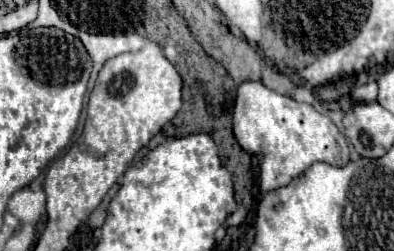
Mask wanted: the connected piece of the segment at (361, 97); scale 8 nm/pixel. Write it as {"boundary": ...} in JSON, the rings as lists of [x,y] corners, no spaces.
{"boundary":[[[368,81],[366,85],[360,85],[360,87],[352,87],[350,91],[350,97],[354,101],[362,101],[362,103],[370,103],[378,97],[378,85],[376,81]]]}

